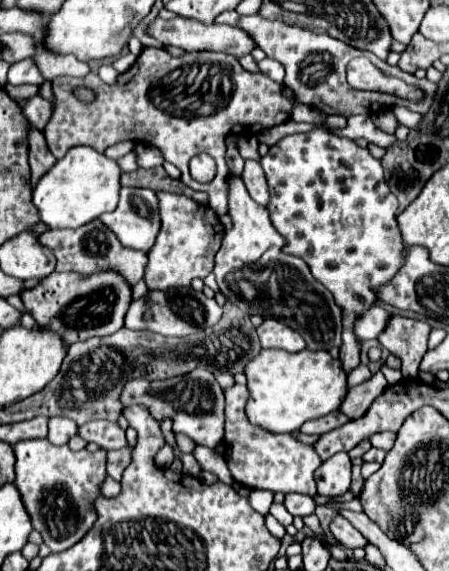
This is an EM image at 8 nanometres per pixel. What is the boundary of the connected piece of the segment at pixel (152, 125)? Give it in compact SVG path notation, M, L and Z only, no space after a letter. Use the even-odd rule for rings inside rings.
M146 47L136 63L122 75L118 75L116 83L108 85L104 83L96 73L88 73L82 79L74 77L56 77L52 81L52 93L54 93L54 115L50 123L44 129L48 149L56 159L62 159L68 149L76 145L90 145L92 149L98 149L98 153L104 153L110 145L120 143L120 141L140 141L152 147L158 147L160 153L164 155L166 161L176 165L182 171L182 181L194 191L204 191L208 195L210 209L218 217L228 213L228 197L226 197L226 177L228 167L224 161L224 139L230 133L240 133L240 135L256 135L262 129L270 129L274 125L280 125L290 119L292 115L292 101L282 95L282 85L272 81L270 77L262 73L248 73L240 67L236 57L230 57L226 53L214 53L214 51L196 51L196 53L186 53L182 57L172 57L166 51ZM76 85L88 85L90 89L96 91L96 101L86 105L80 103L72 89ZM198 153L208 153L216 159L218 163L218 175L212 183L198 183L190 177L188 173L188 163L194 155Z

